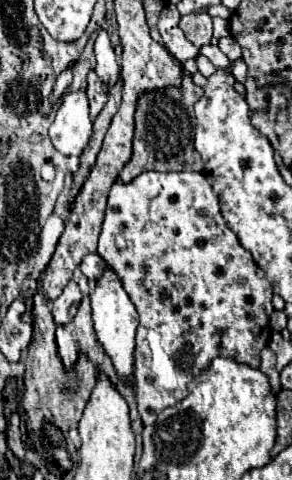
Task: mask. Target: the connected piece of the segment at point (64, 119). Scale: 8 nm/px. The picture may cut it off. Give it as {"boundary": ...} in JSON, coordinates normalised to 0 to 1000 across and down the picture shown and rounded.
{"boundary":[[[226,192],[171,263],[171,292],[219,325],[274,325],[315,283],[295,192]]]}

